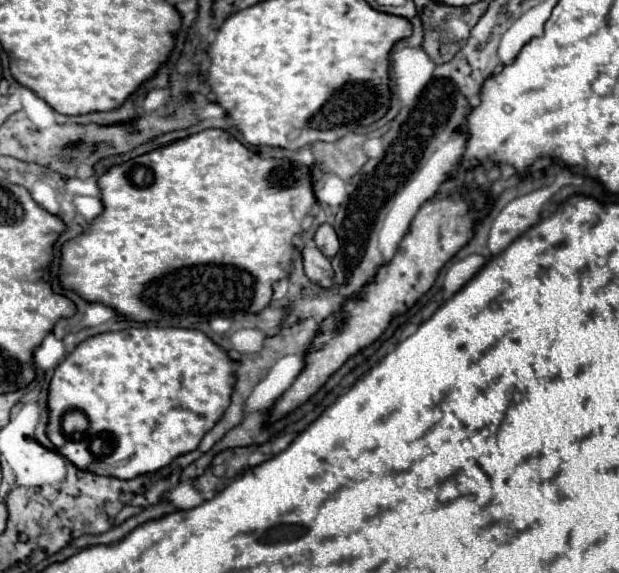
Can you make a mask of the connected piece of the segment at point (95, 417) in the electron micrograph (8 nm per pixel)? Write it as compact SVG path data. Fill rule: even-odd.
M141 326L125 328L119 332L107 332L81 342L57 368L49 386L49 426L47 436L55 444L57 452L73 462L81 470L99 472L115 478L135 478L141 474L157 472L171 464L177 456L193 452L205 432L209 432L223 416L231 402L235 386L233 360L215 344L205 332L189 328ZM65 412L83 412L91 426L83 434L71 436L63 430ZM91 438L103 438L105 442L89 444Z

